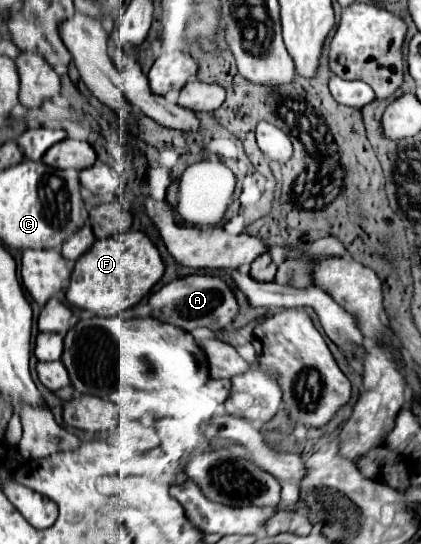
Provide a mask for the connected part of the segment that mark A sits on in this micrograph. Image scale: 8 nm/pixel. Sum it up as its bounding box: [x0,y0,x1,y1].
[148,275,238,331]

